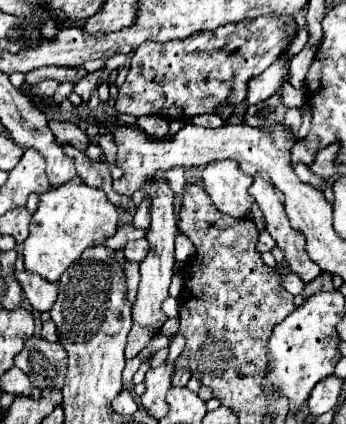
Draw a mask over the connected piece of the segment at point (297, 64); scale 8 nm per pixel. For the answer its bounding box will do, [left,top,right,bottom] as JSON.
[290,44,316,90]

